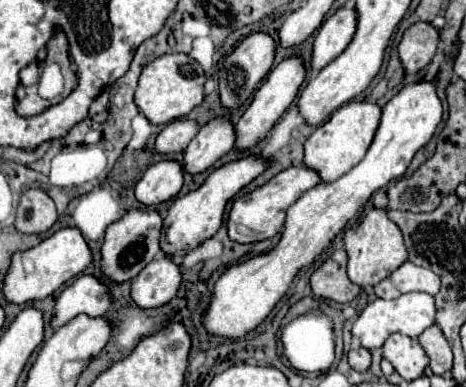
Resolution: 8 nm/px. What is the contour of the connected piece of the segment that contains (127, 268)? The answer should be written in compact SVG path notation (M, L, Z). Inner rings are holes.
M154 207L132 209L122 219L112 223L106 229L106 237L104 237L104 245L102 245L102 271L112 281L134 279L160 253L162 223L164 221Z

